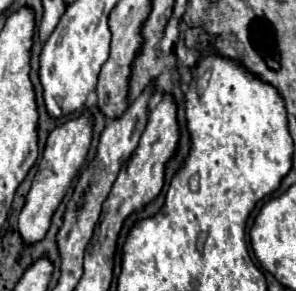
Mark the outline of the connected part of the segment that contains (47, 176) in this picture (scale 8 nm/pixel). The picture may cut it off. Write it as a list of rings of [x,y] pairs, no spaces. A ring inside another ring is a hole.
[[[84,112],[78,118],[66,120],[64,124],[56,126],[50,132],[50,136],[46,140],[44,156],[42,156],[38,172],[36,172],[36,178],[34,178],[32,188],[28,192],[28,200],[26,200],[26,204],[20,212],[20,218],[18,218],[18,228],[20,228],[20,234],[26,242],[38,242],[46,236],[54,210],[62,202],[62,198],[64,198],[68,186],[72,184],[74,176],[78,174],[80,166],[86,162],[90,142],[92,142],[92,128],[94,128],[94,116],[90,112]]]

